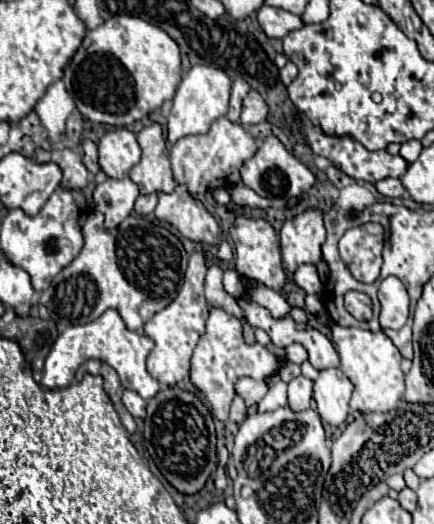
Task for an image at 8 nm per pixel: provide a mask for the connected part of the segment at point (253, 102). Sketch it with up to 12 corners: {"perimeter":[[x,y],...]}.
{"perimeter":[[250,91],[242,105],[242,125],[266,121],[266,101]]}

